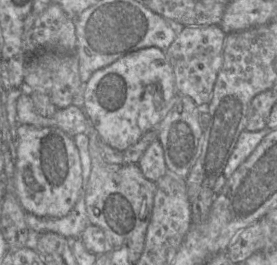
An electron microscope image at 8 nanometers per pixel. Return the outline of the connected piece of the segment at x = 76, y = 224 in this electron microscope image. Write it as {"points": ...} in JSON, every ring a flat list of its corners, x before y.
{"points":[[82,187,79,199,74,207,62,218,42,218,26,213,25,221,30,231,34,234,53,232,69,240,80,238,85,228,89,225,85,204,85,190]]}

